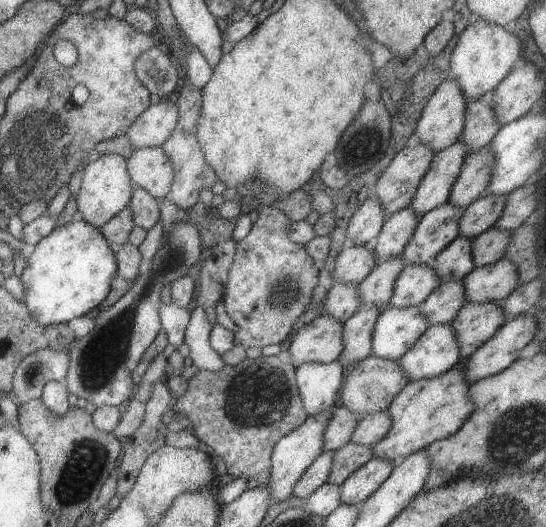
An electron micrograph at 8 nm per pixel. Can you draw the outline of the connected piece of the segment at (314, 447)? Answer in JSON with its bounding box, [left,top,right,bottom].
[266,388,340,504]

